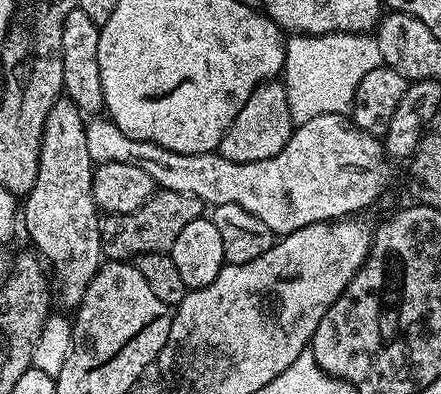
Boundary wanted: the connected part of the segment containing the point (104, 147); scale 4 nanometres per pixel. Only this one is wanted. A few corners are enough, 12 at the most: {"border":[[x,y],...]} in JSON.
{"border":[[341,113],[233,163],[87,121],[95,165],[233,203],[276,235],[362,214],[392,162]]}

